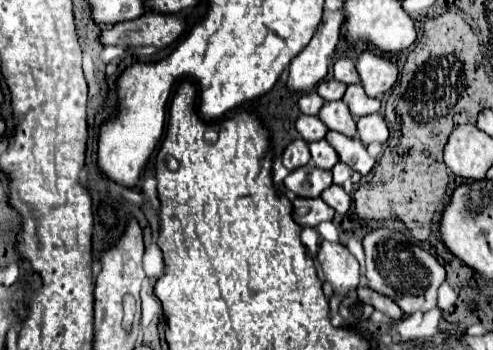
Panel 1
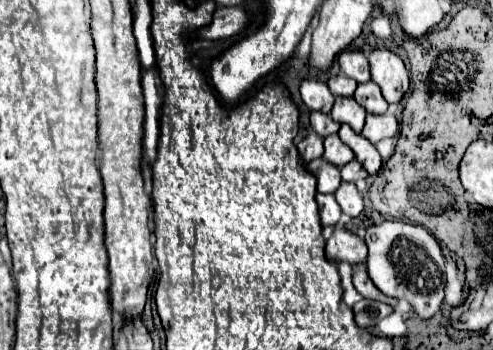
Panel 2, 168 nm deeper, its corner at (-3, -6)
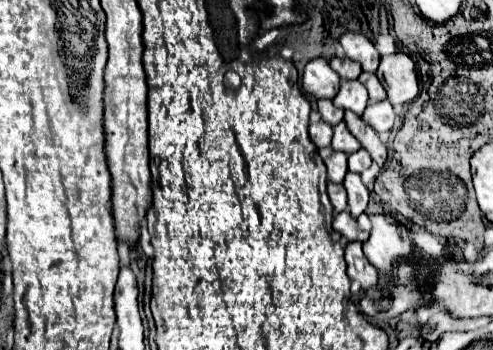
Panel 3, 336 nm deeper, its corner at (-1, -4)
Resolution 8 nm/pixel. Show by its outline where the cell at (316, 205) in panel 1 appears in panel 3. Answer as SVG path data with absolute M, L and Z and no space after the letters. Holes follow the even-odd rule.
M329 181L327 191L329 191L329 199L331 199L331 203L333 203L335 213L345 211L345 209L347 209L347 193L345 193L345 187L343 187L343 185L333 185L333 183Z

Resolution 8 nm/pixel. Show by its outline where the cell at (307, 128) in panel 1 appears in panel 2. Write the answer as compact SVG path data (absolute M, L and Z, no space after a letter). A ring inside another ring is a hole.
M313 111L311 115L309 115L309 121L311 121L311 129L315 131L315 133L319 133L321 137L327 137L327 135L333 135L333 133L337 133L339 131L339 123L335 123L329 115L325 115L325 113L319 113L319 111Z

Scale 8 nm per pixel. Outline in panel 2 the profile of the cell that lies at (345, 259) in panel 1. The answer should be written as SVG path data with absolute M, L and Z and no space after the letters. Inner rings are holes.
M337 229L333 231L333 235L327 239L327 245L325 245L325 255L329 261L333 263L343 263L347 261L351 267L359 265L359 263L365 263L365 257L367 257L367 247L365 243L345 231L345 229Z

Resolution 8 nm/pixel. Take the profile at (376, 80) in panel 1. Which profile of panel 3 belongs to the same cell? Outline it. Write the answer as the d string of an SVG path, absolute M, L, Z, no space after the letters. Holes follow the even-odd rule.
M397 51L381 57L381 65L377 69L379 81L387 87L387 99L393 105L411 103L419 93L417 67L409 51Z

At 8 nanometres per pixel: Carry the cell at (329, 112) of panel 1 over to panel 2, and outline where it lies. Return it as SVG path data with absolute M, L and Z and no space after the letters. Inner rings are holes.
M337 97L329 115L331 115L331 119L335 119L335 123L341 123L341 125L347 123L355 133L361 133L367 113L355 99Z

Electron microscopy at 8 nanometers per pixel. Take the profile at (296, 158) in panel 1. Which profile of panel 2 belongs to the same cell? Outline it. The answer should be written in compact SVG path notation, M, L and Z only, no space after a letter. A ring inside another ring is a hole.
M309 133L309 135L297 145L297 149L299 149L299 157L301 157L305 163L309 163L311 159L319 159L319 157L323 155L323 139L321 139L319 135L315 135L315 133Z

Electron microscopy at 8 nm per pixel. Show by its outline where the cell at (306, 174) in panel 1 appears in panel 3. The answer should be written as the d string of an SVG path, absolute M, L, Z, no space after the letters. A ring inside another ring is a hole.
M325 147L325 149L319 149L319 155L323 157L323 161L327 165L329 181L343 183L343 177L347 173L347 153L341 153L341 151L335 151L331 147Z

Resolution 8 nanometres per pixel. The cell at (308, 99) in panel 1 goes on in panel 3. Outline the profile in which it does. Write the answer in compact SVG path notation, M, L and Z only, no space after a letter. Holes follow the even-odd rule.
M317 57L305 65L305 71L303 71L305 93L315 95L317 99L321 97L333 99L337 95L339 85L341 85L341 77L337 77L337 73L329 67L327 59Z

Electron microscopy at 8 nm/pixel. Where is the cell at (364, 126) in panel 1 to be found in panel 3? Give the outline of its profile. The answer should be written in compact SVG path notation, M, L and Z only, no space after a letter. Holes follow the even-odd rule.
M389 99L379 101L379 103L369 103L363 113L363 121L369 123L377 133L391 131L393 123L395 123L395 111L393 111L393 105L389 103Z

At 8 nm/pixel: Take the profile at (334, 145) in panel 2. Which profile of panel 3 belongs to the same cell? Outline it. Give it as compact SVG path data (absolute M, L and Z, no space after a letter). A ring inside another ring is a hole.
M341 121L339 125L335 125L335 135L333 135L333 143L331 143L331 147L337 149L337 151L355 153L355 151L361 147L361 143L349 133L345 121Z

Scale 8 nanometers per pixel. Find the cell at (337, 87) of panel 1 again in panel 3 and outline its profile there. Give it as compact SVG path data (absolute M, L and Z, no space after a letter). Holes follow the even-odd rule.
M333 55L329 63L343 79L357 79L361 73L361 65L357 65L357 61L349 61L349 57Z

